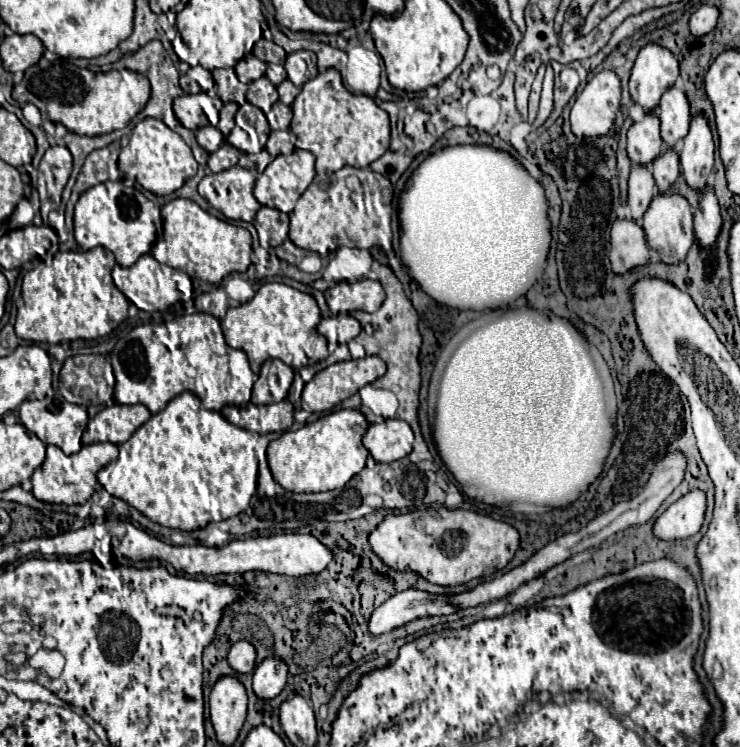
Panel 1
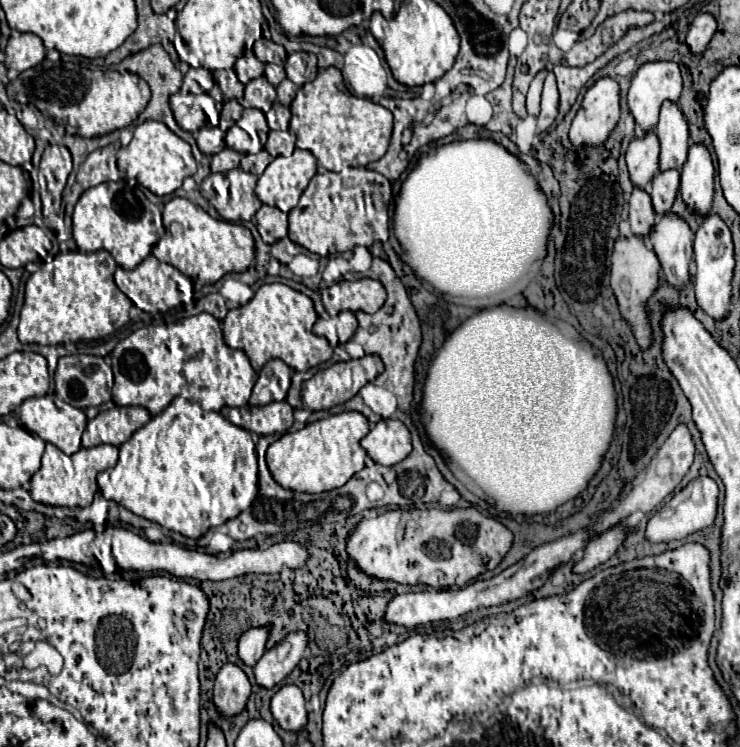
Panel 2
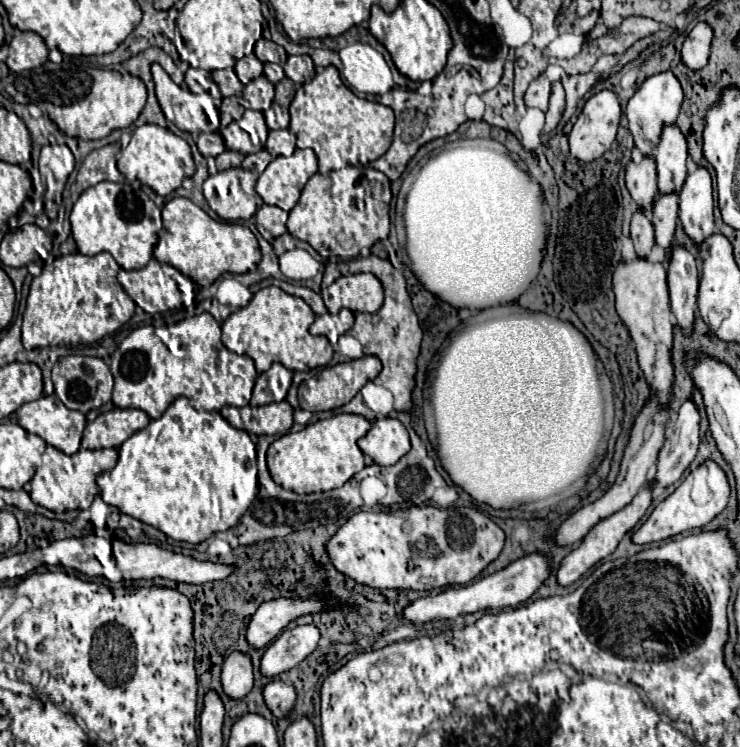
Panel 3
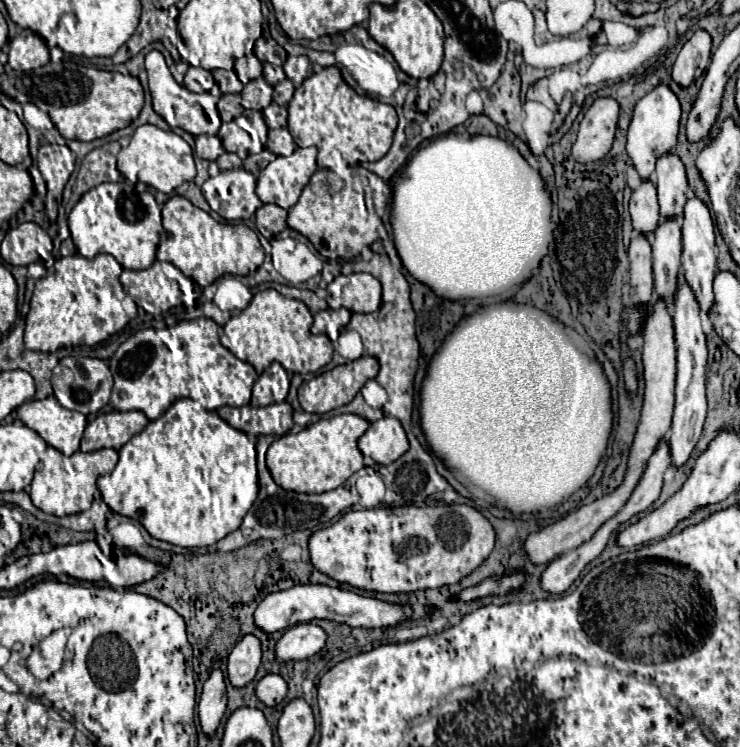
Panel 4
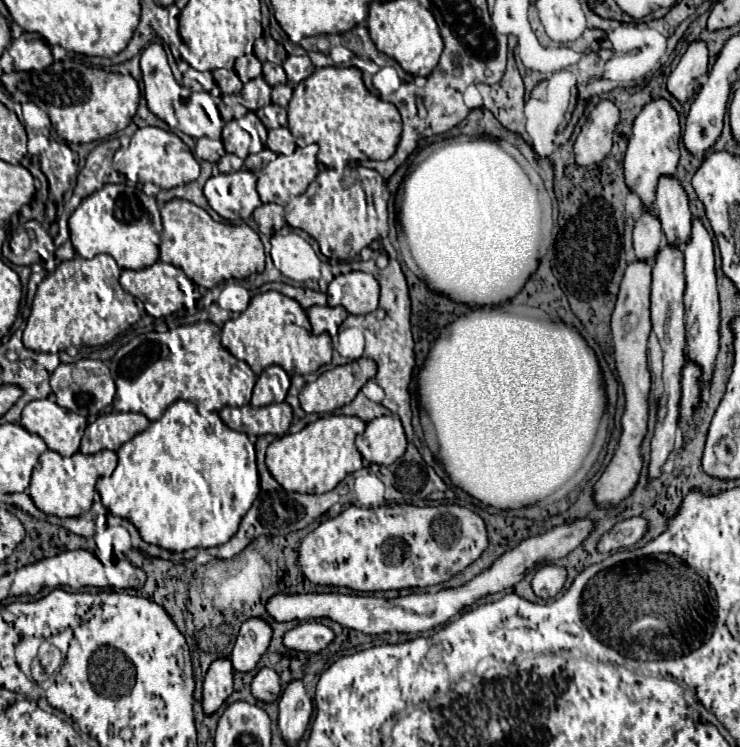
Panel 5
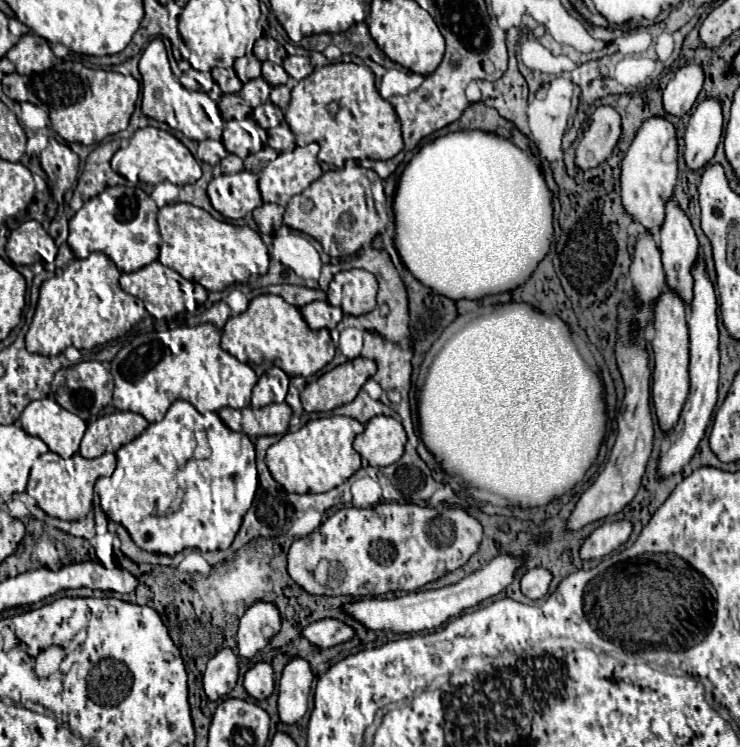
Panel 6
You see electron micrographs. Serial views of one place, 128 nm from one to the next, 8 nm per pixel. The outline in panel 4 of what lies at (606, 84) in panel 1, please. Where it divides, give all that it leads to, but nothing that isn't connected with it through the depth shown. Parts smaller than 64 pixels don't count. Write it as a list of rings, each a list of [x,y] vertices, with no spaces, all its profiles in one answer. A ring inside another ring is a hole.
[[[612,98],[594,100],[580,122],[578,138],[572,146],[572,156],[582,164],[602,160],[612,148],[616,122],[618,102]]]

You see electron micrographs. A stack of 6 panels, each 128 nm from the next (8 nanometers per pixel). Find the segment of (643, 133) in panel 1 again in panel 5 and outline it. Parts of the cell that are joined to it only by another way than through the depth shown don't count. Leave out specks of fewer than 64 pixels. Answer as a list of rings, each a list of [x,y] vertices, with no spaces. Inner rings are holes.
[[[642,212],[642,218],[634,226],[634,254],[636,260],[652,262],[656,252],[664,246],[664,234],[660,228],[660,220],[652,212]]]

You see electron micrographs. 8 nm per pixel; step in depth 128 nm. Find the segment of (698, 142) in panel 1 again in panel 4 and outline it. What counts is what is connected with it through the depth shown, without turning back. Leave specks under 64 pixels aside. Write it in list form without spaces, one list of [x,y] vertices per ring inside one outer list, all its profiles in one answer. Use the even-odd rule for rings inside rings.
[[[690,198],[684,208],[684,222],[682,222],[682,272],[686,284],[692,288],[694,298],[700,306],[700,312],[708,314],[712,308],[714,292],[712,292],[712,282],[716,276],[716,248],[714,248],[714,222],[712,216],[706,208],[706,204],[698,198]]]

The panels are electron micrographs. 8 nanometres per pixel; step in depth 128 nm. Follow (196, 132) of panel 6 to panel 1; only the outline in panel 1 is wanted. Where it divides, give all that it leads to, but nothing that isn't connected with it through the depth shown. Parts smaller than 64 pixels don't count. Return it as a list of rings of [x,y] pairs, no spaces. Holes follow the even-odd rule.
[[[204,92],[200,94],[186,94],[174,100],[174,112],[180,124],[188,130],[202,128],[206,124],[218,124],[218,110],[212,104],[212,98]]]

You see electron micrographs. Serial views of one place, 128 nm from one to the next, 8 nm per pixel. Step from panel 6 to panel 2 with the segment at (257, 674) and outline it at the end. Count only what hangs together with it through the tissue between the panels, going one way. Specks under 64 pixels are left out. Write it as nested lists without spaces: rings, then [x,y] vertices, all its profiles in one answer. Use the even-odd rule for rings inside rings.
[[[282,686],[270,700],[270,710],[280,728],[300,730],[306,726],[308,712],[304,706],[304,696],[298,686]]]

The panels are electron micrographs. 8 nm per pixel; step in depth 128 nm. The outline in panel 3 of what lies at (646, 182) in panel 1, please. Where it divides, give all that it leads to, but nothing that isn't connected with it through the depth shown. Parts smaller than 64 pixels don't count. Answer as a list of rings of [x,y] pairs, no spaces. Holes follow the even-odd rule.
[[[642,210],[634,212],[632,224],[630,224],[630,238],[636,248],[638,258],[648,258],[652,246],[654,246],[654,228],[648,220],[648,216]]]

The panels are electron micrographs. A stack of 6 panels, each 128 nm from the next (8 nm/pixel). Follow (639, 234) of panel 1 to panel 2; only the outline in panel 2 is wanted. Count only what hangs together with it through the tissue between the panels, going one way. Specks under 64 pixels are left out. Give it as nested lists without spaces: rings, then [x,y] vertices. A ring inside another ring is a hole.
[[[638,236],[632,238],[618,238],[614,252],[612,252],[612,270],[610,270],[610,286],[614,290],[614,296],[620,306],[622,318],[630,324],[634,338],[640,346],[640,350],[648,350],[654,342],[652,338],[652,326],[650,326],[650,314],[646,312],[648,298],[656,292],[660,282],[660,260],[658,256],[644,246],[644,240]]]

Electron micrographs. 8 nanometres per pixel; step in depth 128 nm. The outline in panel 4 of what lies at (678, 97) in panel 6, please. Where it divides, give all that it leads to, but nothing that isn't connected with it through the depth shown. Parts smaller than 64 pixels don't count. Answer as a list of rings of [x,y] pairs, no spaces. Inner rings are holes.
[[[696,30],[690,40],[682,46],[674,66],[672,66],[672,80],[688,88],[696,78],[700,78],[710,62],[710,46],[712,38],[704,30]]]

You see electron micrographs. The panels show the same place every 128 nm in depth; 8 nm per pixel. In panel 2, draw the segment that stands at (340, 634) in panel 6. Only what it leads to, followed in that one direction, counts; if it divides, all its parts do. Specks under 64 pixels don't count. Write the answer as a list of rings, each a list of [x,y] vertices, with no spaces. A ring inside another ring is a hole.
[[[290,632],[280,644],[268,650],[258,664],[254,666],[256,682],[264,688],[274,688],[282,682],[304,658],[308,650],[308,634],[306,632]]]

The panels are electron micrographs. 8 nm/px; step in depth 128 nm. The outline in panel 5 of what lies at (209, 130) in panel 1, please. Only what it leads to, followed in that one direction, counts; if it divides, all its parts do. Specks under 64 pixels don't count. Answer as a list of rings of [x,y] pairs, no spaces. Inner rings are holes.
[[[200,138],[198,144],[196,144],[196,150],[194,150],[196,158],[198,160],[206,160],[206,162],[218,162],[226,150],[222,146],[220,140],[212,140],[212,138]]]

